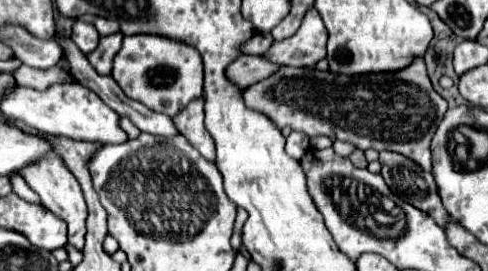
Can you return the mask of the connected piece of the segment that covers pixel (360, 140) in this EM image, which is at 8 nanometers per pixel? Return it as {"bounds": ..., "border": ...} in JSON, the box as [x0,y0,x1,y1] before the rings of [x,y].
{"bounds":[242,59,448,171],"border":[[[416,59],[402,71],[396,73],[372,73],[372,75],[336,75],[330,71],[318,69],[298,69],[298,67],[280,67],[268,79],[262,79],[248,89],[242,89],[242,99],[246,107],[268,115],[278,127],[290,127],[308,137],[326,135],[336,139],[350,139],[356,147],[378,149],[378,151],[396,151],[404,157],[416,161],[424,171],[432,169],[430,139],[444,117],[448,103],[434,91],[424,61]]]}

